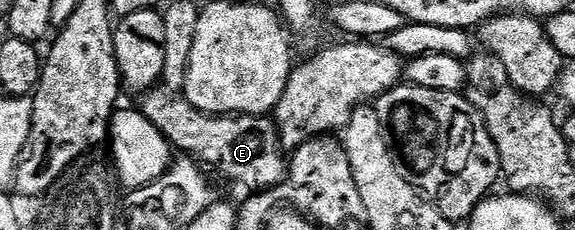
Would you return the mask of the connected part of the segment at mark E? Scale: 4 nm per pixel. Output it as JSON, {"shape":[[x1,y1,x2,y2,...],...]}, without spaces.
{"shape":[[166,89,146,92,141,102,143,116,167,138,176,152,208,168,216,167,225,178,251,187,247,189,265,191,286,180,289,159,279,139,279,128,270,118,257,115,207,115,176,92]]}

